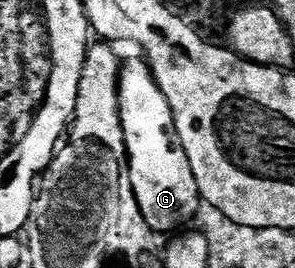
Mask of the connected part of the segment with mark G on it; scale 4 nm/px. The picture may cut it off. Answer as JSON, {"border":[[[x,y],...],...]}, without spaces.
{"border":[[[138,59],[128,64],[126,61],[119,74],[119,117],[127,147],[127,173],[131,175],[131,189],[152,233],[174,233],[190,225],[199,213],[199,187],[175,132],[169,102],[165,102],[165,94],[161,94],[146,59]]]}

